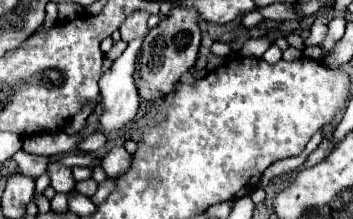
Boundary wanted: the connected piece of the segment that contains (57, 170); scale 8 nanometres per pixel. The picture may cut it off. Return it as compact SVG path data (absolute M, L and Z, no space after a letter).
M50 165L50 179L52 179L52 187L56 193L68 193L74 189L76 181L72 177L72 171L70 169L64 169L64 167L58 167L58 165Z

